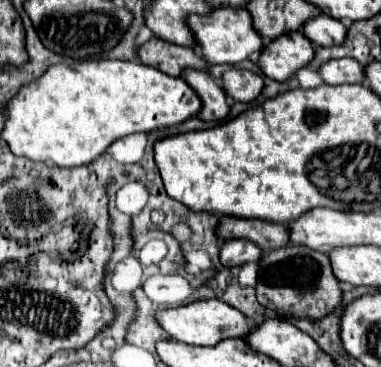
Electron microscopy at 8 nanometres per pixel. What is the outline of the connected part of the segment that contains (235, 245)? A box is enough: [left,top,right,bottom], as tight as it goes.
[219,238,263,268]

